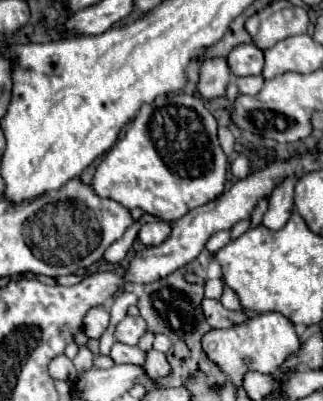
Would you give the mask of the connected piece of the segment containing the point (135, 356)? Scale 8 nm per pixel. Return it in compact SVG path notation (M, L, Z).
M114 343L110 357L114 359L114 363L134 363L134 365L144 365L144 357L146 351L142 351L140 347L130 347L124 343Z

